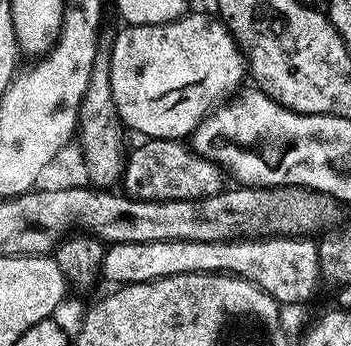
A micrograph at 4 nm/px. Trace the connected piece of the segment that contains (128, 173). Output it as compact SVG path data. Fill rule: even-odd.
M150 140L140 142L142 145L137 150L130 152L125 159L123 174L124 192L139 201L192 201L198 196L197 181L209 181L210 194L220 193L223 189L221 173L223 169L218 162L180 145L178 140Z

